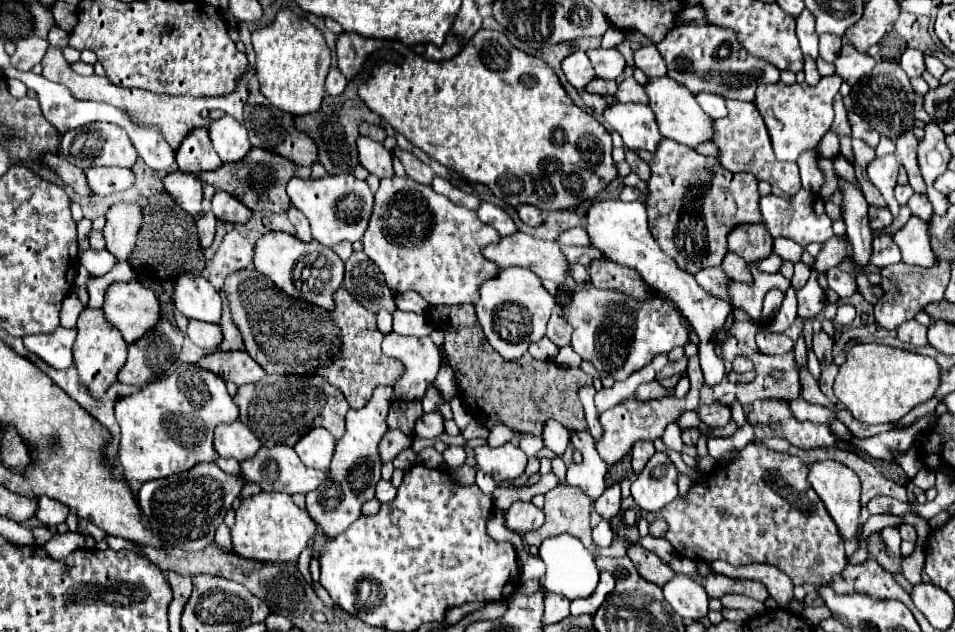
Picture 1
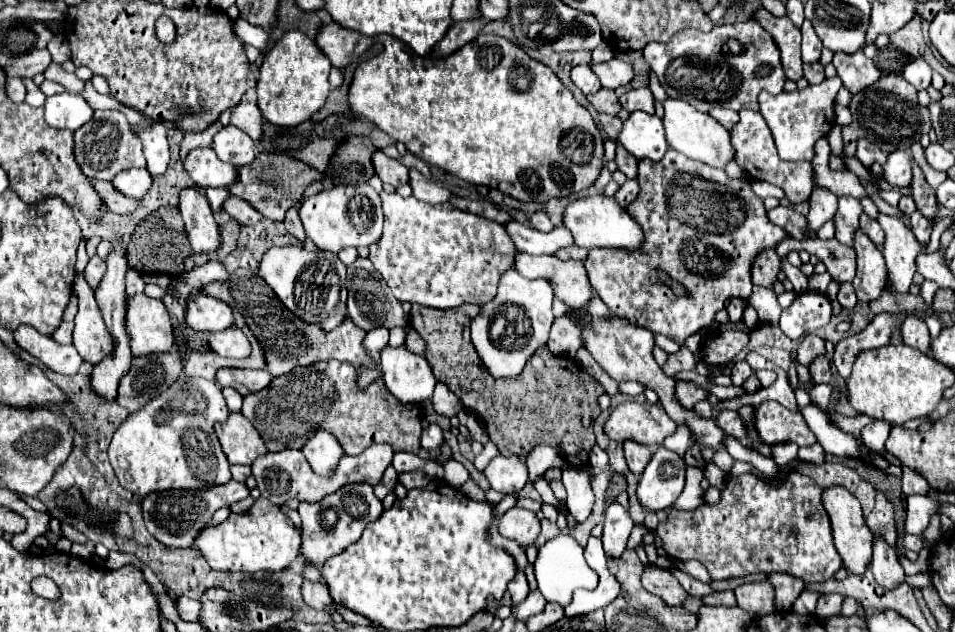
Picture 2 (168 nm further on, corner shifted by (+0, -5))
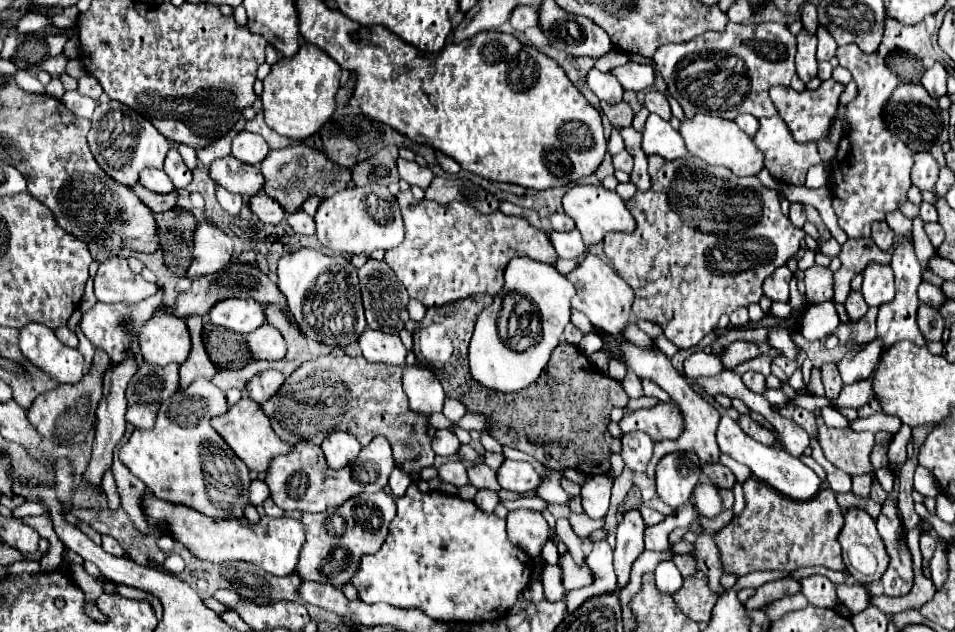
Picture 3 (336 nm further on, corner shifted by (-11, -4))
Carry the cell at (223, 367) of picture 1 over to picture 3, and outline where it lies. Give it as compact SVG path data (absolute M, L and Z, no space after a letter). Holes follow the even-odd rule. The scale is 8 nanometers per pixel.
M265 370L265 372L253 376L253 380L247 382L247 394L255 402L263 404L263 402L267 402L283 386L283 382L285 382L285 376L281 372L277 372L277 370Z

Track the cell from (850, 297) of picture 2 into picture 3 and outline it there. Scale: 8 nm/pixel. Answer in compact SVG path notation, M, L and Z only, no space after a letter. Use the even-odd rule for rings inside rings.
M851 292L851 294L847 296L847 300L845 300L845 310L847 310L847 316L849 316L851 322L861 320L861 318L865 316L867 308L869 308L869 306L867 306L867 302L863 300L861 292Z

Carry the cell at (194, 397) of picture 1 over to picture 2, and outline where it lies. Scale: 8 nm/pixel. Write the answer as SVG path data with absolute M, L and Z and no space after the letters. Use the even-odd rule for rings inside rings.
M182 375L160 397L130 413L116 429L108 457L120 485L138 497L150 491L200 489L228 481L230 463L222 453L212 425L230 415L222 389L216 381Z

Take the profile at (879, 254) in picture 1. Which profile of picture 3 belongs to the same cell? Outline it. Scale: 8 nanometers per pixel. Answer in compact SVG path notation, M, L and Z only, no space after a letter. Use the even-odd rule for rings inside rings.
M929 152L915 154L915 166L911 170L911 181L919 190L934 190L939 178L939 164Z

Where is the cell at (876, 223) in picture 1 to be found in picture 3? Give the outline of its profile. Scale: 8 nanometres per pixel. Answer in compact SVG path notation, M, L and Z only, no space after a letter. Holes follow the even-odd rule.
M875 222L875 224L873 224L871 238L873 238L873 242L875 242L881 250L889 250L889 248L893 246L895 234L893 234L891 228L887 226L887 222Z

